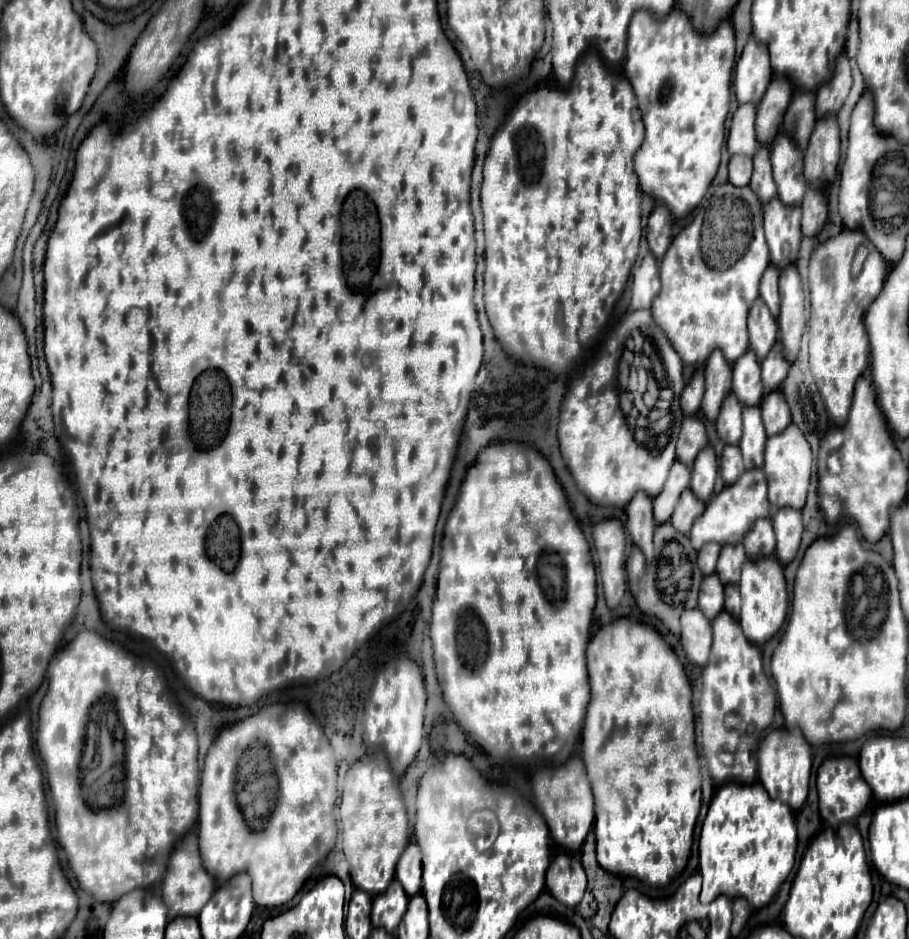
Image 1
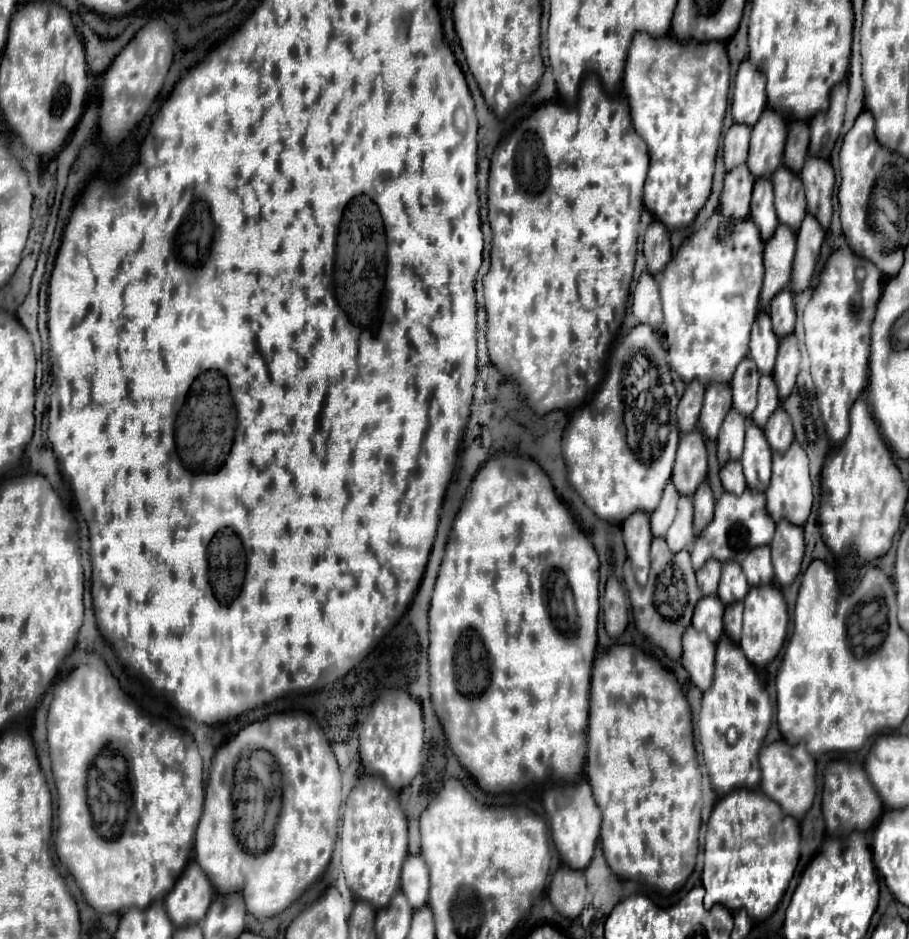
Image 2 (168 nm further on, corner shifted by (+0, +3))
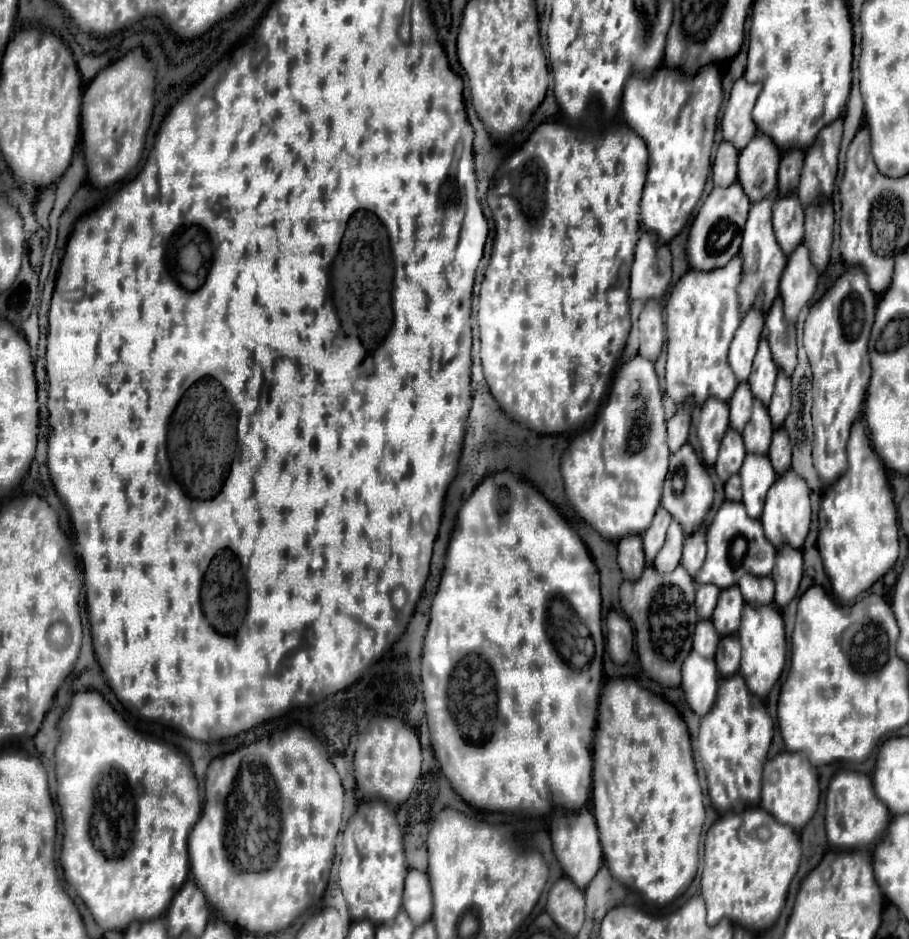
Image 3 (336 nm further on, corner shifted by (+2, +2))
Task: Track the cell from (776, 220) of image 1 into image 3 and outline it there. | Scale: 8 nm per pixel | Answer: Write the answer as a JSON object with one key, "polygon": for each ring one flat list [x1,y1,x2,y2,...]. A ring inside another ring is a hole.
{"polygon":[[760,302,742,318,742,324,736,330,736,336,730,346,728,362,734,370,738,382,746,382,752,370,752,360,758,348,758,340,764,328,764,314,760,310]]}

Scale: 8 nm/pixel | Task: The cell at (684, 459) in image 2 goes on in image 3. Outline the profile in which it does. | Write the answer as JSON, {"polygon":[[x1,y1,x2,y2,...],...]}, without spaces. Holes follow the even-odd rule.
{"polygon":[[684,444,676,454,670,456,670,468,668,468,668,474,666,474,666,482,664,482,664,492,662,492,662,508,674,518,680,522,682,530,684,530,684,536,692,536,702,524,704,524,704,518,712,506,712,500,714,500,714,486,712,486,712,480,702,464,702,460,696,456,696,452,692,450,690,444],[674,472,686,472,686,488,682,490,682,496,674,496,674,490,670,488,670,476,674,476]]}

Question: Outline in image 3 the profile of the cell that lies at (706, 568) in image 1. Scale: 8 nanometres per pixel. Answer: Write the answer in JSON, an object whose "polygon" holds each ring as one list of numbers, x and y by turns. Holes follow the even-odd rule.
{"polygon":[[714,584,698,586,694,608,696,608,696,614,700,620,712,620,712,612,716,608,718,596,720,596,720,592,718,592,718,588,714,588]]}

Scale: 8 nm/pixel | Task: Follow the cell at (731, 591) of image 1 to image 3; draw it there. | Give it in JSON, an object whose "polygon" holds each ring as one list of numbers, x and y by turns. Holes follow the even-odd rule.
{"polygon":[[726,636,718,644,718,656,716,656,716,666,720,678,734,676,740,668,740,648,738,648,738,638,736,636]]}

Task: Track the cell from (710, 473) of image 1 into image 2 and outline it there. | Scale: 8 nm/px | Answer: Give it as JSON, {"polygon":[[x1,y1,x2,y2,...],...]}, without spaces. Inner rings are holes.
{"polygon":[[708,479,704,483,700,483,700,487,694,493,694,515,696,515,696,535,702,531,704,523,708,523,708,519,712,519,712,511,714,511,714,495,710,489]]}

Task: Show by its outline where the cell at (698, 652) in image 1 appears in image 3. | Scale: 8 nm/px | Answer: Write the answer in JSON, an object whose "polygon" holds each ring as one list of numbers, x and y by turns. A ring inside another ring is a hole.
{"polygon":[[690,652,682,666,682,690,688,706,698,716,704,716,712,708,718,692,718,680,714,660,702,660,702,656]]}

